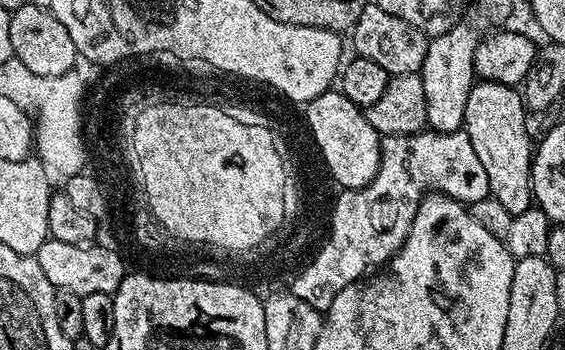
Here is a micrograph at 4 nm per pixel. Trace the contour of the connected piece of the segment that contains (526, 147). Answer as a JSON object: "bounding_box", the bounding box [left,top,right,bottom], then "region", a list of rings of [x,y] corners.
{"bounding_box":[463,82,534,216],"region":[[[473,82],[470,97],[466,97],[463,131],[474,145],[474,154],[486,169],[488,193],[498,200],[513,216],[526,213],[533,206],[532,157],[534,139],[528,136],[524,124],[526,108],[523,94],[517,88],[501,83]]]}

